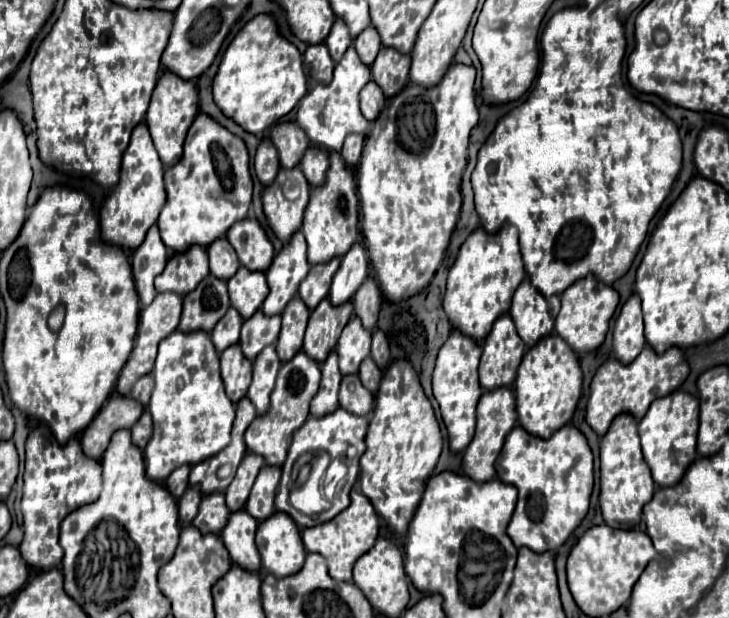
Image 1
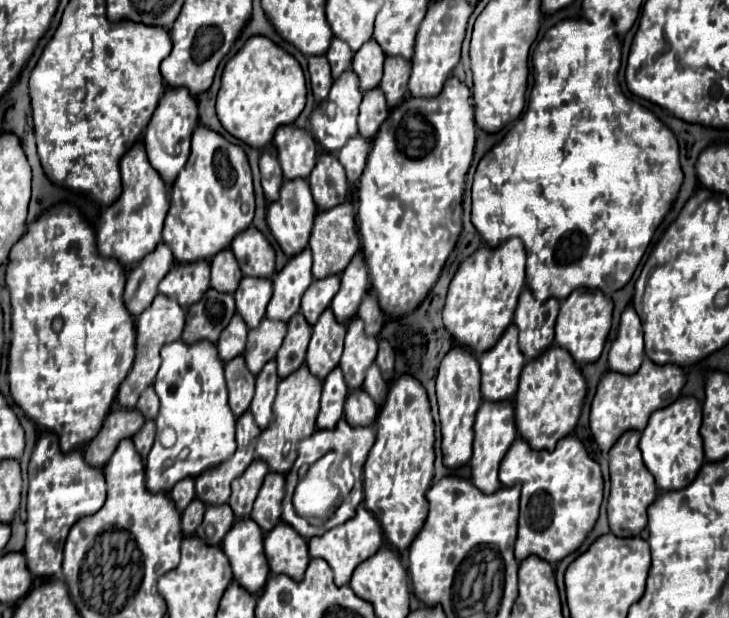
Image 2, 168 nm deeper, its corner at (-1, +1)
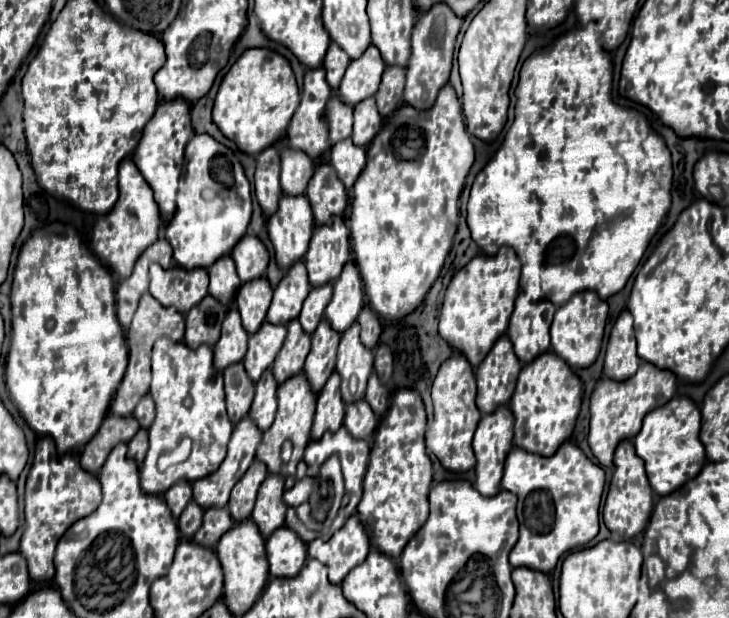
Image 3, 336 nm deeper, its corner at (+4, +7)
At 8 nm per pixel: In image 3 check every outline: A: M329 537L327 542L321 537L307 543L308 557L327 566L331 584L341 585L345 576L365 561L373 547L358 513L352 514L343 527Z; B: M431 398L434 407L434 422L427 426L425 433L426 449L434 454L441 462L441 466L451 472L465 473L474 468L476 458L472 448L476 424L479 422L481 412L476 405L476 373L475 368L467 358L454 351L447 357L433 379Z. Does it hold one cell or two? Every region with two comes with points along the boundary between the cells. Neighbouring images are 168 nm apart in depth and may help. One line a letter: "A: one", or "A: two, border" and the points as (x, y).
A: one
B: one

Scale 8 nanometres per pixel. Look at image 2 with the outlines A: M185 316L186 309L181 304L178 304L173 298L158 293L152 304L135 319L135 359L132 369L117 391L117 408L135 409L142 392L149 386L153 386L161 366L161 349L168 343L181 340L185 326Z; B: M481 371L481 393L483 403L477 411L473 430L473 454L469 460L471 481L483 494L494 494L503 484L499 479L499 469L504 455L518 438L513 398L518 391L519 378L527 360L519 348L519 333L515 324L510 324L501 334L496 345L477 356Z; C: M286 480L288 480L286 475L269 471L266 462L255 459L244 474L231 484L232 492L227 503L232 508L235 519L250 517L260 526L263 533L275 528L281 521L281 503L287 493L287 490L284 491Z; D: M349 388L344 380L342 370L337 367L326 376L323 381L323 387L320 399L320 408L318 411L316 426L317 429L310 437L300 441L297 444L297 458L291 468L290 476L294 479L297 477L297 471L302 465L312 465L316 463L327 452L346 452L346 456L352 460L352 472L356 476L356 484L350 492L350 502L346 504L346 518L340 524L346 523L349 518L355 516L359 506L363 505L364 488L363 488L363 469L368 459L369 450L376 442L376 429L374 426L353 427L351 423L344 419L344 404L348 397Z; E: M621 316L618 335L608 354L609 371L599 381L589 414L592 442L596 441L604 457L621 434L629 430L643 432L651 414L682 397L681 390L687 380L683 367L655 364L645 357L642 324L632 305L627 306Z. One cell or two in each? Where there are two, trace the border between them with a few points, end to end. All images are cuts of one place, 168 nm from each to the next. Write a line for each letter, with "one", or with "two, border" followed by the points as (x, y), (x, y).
A: one
B: two, border (511, 400), (497, 401), (483, 401)
C: two, border (269, 471), (259, 487), (249, 516)
D: two, border (342, 416), (331, 429), (317, 429)
E: two, border (644, 356), (639, 368), (633, 373), (609, 371)

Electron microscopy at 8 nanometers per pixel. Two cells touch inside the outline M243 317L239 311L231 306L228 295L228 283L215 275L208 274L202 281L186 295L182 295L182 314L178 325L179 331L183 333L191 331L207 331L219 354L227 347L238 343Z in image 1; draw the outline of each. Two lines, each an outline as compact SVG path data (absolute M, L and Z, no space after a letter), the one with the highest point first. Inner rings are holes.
M208 274L193 291L182 295L178 329L183 333L197 330L210 333L230 306L228 283Z
M230 306L230 309L226 311L226 315L210 331L212 343L219 354L227 347L238 343L243 321L239 311Z

